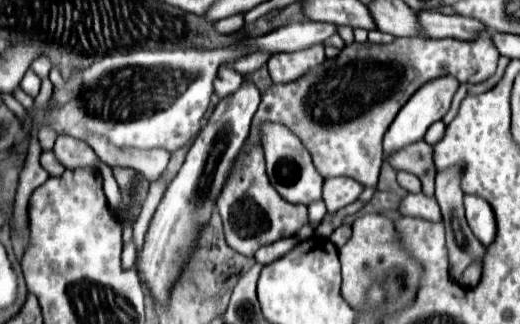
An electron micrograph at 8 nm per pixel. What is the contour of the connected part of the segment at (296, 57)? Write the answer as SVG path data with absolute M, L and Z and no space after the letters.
M323 44L311 46L307 50L287 52L287 54L273 54L267 62L269 74L275 84L295 80L295 76L303 76L309 68L315 64L321 64L325 60L325 48Z

